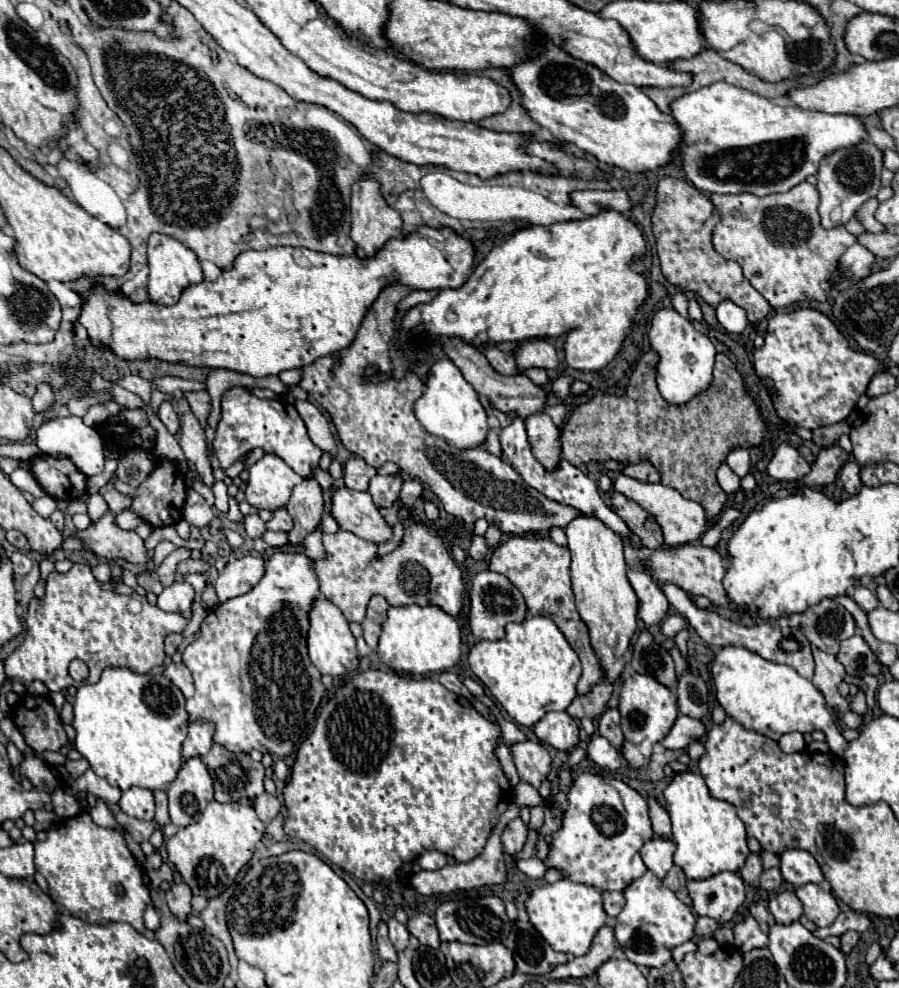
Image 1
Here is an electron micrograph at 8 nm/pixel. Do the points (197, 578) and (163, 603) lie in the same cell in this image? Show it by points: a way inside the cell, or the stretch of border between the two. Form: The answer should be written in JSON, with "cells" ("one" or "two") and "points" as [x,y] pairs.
{"cells":"two","points":[[185,581],[191,584],[191,586],[193,586],[193,588],[195,589],[195,598],[193,602]]}

